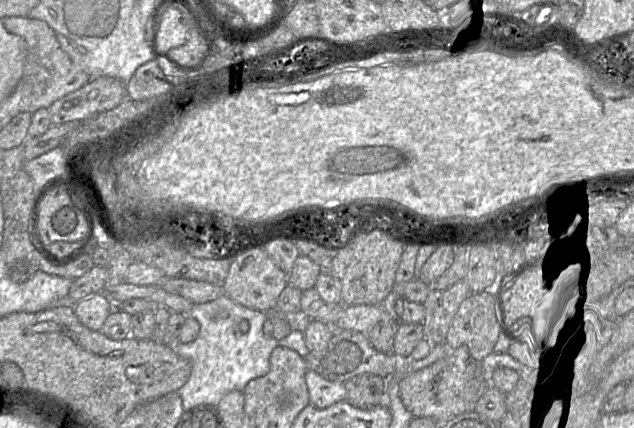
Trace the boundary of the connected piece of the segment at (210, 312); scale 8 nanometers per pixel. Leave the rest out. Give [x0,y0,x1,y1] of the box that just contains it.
[168,294,310,411]

